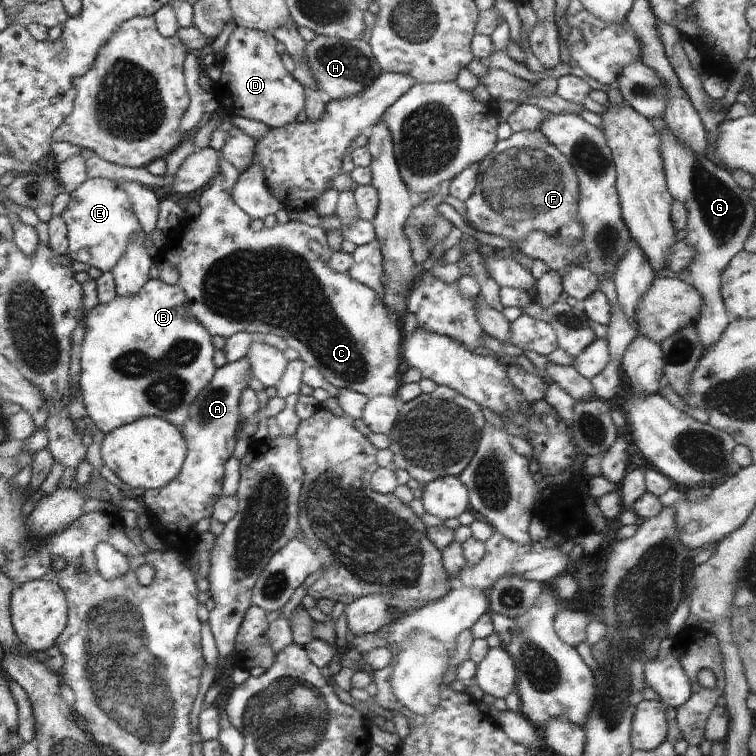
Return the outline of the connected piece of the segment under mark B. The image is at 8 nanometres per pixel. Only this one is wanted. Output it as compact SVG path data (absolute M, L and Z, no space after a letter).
M148 279L136 296L114 296L108 304L93 307L85 315L85 334L80 356L79 389L92 425L102 434L142 417L160 416L182 429L188 420L188 408L212 380L216 372L214 345L206 328L188 314L188 300L179 284L168 285L160 279Z

